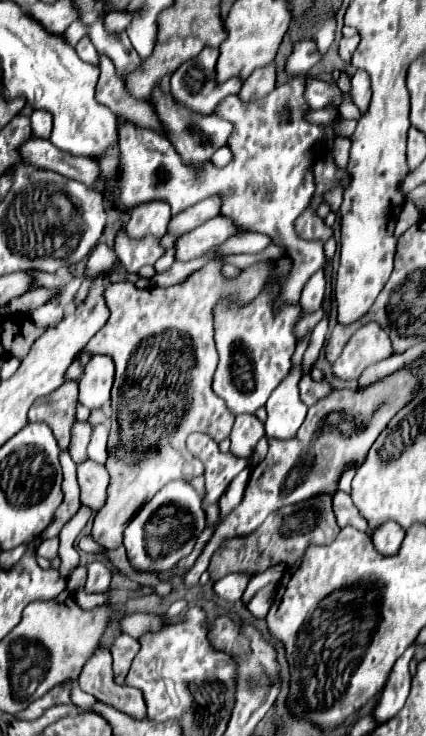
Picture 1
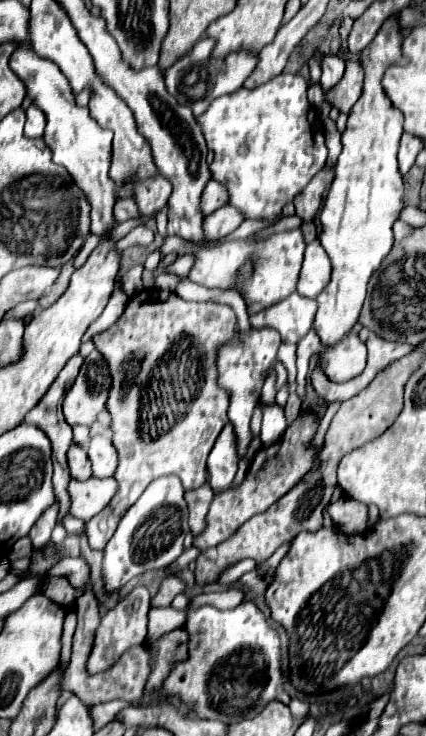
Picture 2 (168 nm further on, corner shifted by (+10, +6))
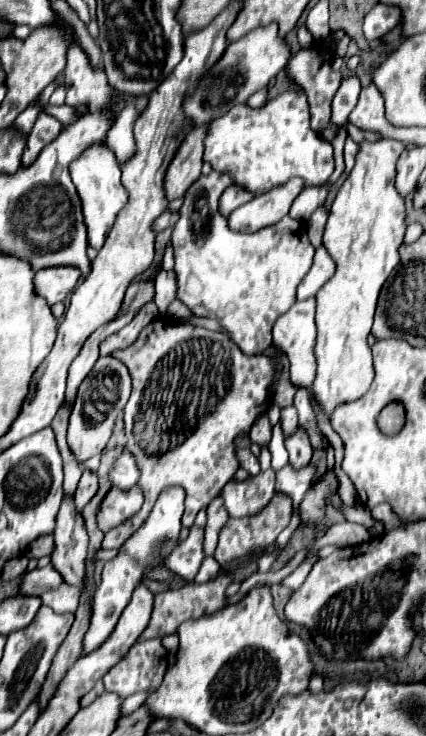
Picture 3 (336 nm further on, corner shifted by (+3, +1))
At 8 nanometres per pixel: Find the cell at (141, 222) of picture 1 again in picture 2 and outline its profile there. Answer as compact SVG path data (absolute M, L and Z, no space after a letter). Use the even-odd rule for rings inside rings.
M157 175L153 179L137 183L137 191L133 191L133 195L141 217L151 217L169 201L171 183L165 177Z

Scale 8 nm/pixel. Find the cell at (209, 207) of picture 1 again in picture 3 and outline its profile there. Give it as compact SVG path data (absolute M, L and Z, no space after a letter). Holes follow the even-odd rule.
M232 184L220 196L220 212L224 216L230 216L238 206L242 206L250 200L252 200L252 192L248 192L246 188L240 188L240 184Z

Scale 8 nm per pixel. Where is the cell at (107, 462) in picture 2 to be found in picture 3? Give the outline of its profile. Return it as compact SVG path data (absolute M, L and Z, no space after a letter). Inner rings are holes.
M124 452L114 462L114 466L110 470L110 476L114 480L114 486L118 486L118 488L132 488L138 482L138 478L140 478L138 466L134 462L134 456L130 452Z

